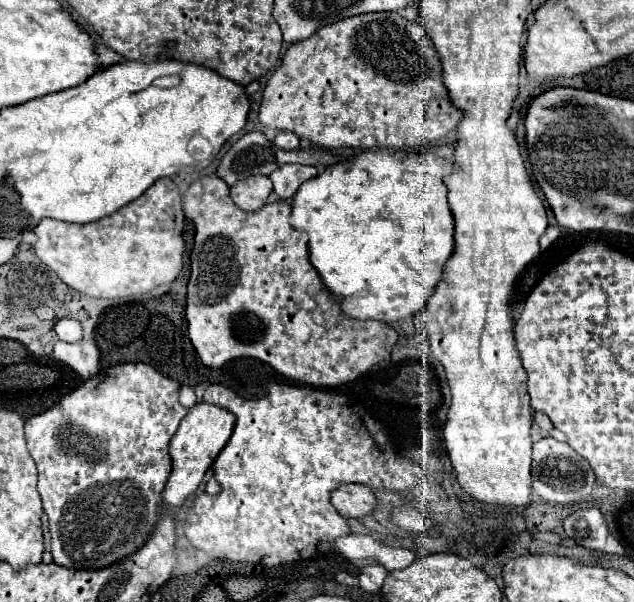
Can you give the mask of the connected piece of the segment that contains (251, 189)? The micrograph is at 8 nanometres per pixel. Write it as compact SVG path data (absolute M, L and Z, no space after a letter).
M249 176L231 186L231 200L245 212L257 212L265 204L271 190L273 186L267 176Z

